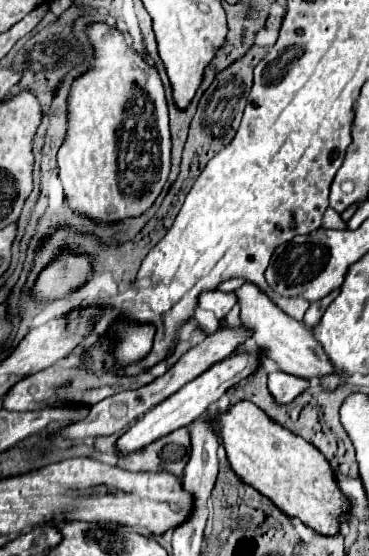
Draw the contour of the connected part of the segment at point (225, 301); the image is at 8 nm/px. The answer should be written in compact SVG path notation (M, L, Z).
M213 290L213 292L205 292L199 298L199 308L211 310L217 316L217 320L225 318L235 304L237 304L237 296L233 292L231 294L225 294L221 290Z

